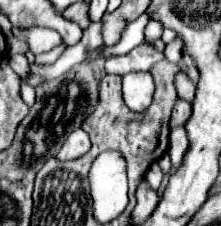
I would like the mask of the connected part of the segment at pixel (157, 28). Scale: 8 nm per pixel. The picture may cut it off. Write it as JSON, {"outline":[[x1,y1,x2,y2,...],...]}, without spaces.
{"outline":[[150,19,150,23,146,25,146,41,152,43,162,35,162,31,164,31,164,25,158,19]]}

